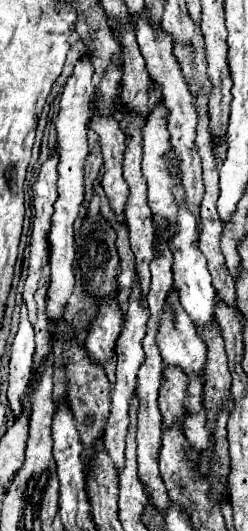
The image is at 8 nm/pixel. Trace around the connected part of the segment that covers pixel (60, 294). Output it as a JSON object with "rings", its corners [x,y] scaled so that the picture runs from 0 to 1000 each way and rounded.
{"rings":[[[331,109],[306,124],[290,143],[274,147],[258,173],[242,181],[242,215],[226,226],[226,245],[234,245],[234,290],[242,290],[242,305],[234,305],[234,377],[218,384],[218,407],[210,407],[210,433],[202,433],[202,505],[210,505],[210,520],[202,520],[202,542],[194,542],[194,599],[202,606],[226,606],[250,599],[258,576],[274,569],[274,557],[290,554],[298,542],[298,508],[290,508],[290,493],[298,493],[298,437],[290,437],[290,422],[315,407],[323,384],[339,377],[339,301],[355,294],[355,245],[347,245],[347,230],[363,222],[363,188],[371,188],[371,139],[379,139],[379,124],[363,121],[363,109]]]}

